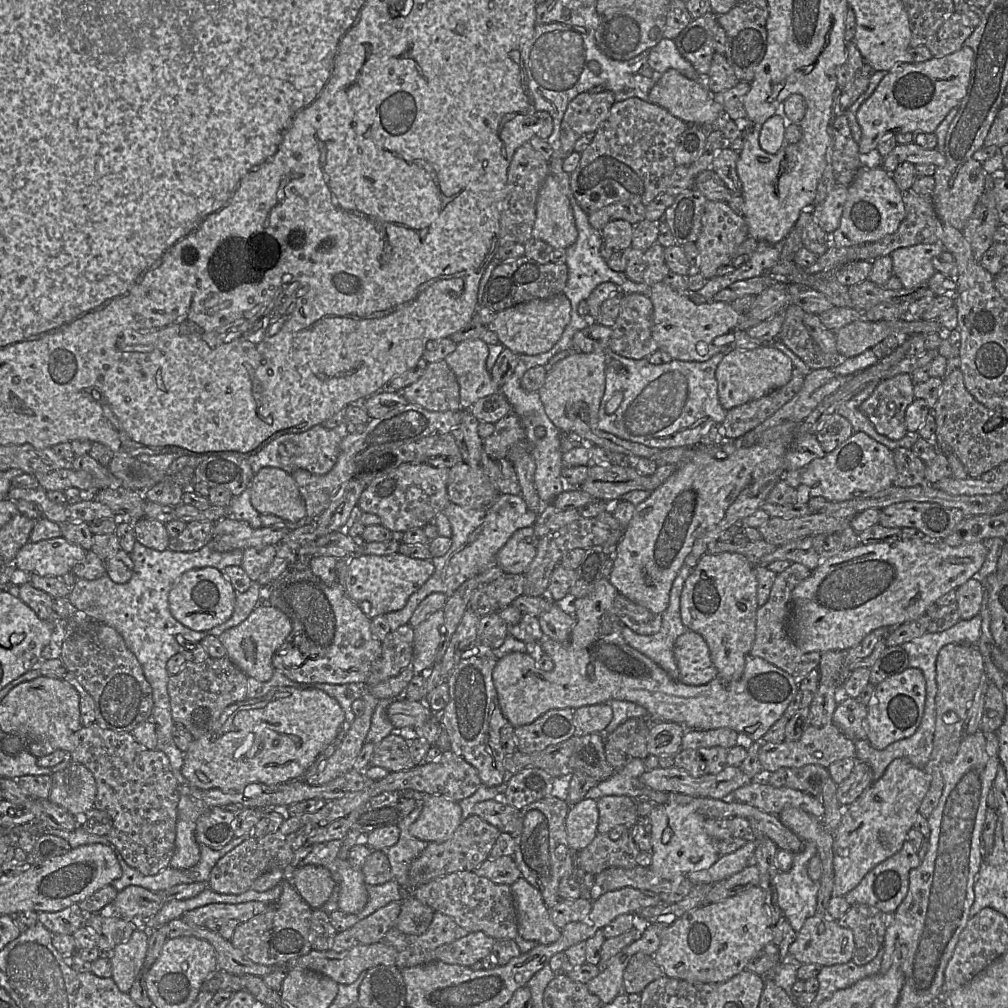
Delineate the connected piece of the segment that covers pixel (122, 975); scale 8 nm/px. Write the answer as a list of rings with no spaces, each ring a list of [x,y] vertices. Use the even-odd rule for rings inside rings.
[[[135,929],[127,941],[118,944],[106,954],[111,962],[112,978],[123,993],[129,993],[143,966],[148,939],[146,932]]]

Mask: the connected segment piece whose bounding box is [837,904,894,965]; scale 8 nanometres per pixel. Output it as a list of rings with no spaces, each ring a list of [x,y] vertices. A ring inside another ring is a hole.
[[[855,904],[847,910],[847,912],[837,920],[837,923],[844,928],[849,928],[853,932],[855,942],[855,952],[852,961],[857,965],[865,965],[871,962],[879,952],[880,948],[884,947],[884,937],[887,928],[893,921],[894,913],[885,913],[873,906],[867,904]]]

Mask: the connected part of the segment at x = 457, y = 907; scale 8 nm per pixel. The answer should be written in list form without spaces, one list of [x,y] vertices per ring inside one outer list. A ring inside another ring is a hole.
[[[473,871],[455,872],[436,878],[412,889],[410,896],[435,912],[451,917],[457,926],[466,929],[469,933],[483,932],[496,941],[515,940],[518,936],[516,908],[511,886],[495,884]]]

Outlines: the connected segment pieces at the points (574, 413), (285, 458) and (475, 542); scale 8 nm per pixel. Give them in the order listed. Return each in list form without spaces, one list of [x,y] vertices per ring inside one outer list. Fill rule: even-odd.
[[[574,351],[556,363],[547,373],[544,384],[538,390],[548,418],[562,433],[576,433],[584,441],[614,453],[623,453],[635,458],[655,456],[660,450],[640,443],[622,439],[598,427],[600,404],[606,388],[605,352],[583,353]]]
[[[319,424],[303,432],[282,434],[258,452],[245,456],[247,456],[254,474],[264,467],[275,467],[289,474],[298,469],[303,469],[316,475],[324,475],[335,465],[344,435],[345,427],[344,429],[340,429],[340,427],[327,429]]]
[[[512,494],[499,495],[489,509],[465,509],[450,502],[443,512],[451,524],[452,545],[445,555],[431,559],[435,572],[409,597],[404,608],[383,615],[391,631],[396,631],[400,626],[409,623],[415,609],[428,595],[441,592],[449,598],[465,581],[497,565],[496,555],[511,536],[519,529],[533,526],[538,518],[538,514],[527,507],[521,495]]]

